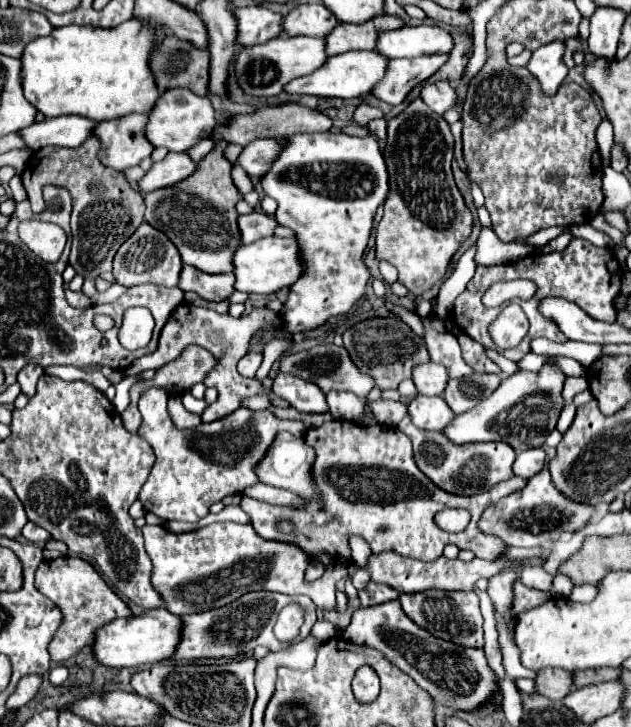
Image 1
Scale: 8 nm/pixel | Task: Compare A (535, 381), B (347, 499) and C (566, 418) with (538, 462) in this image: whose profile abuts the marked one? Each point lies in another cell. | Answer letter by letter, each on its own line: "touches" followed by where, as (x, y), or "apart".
A: touches (528, 448)
B: touches (520, 477)
C: apart

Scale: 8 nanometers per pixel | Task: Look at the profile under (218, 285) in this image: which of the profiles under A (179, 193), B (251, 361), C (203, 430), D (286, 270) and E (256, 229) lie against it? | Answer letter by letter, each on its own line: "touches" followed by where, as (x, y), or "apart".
A: touches (205, 271)
B: apart
C: apart
D: touches (233, 281)
E: apart

